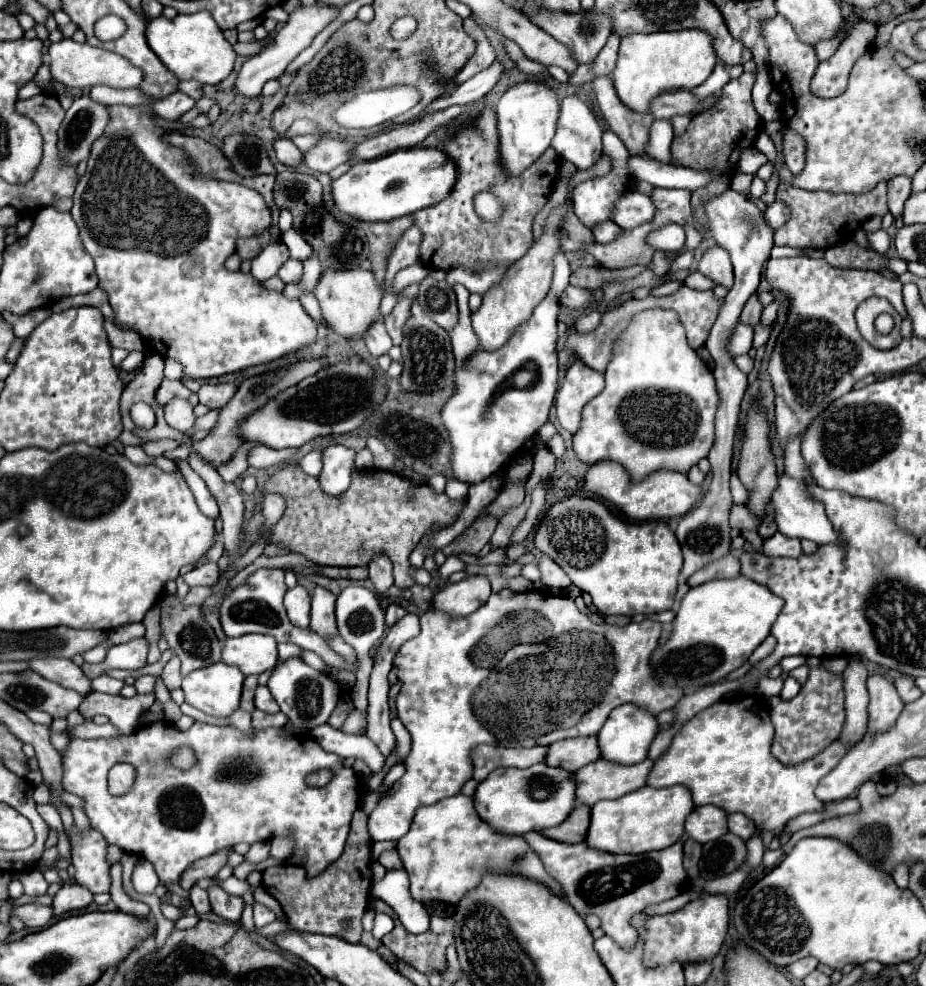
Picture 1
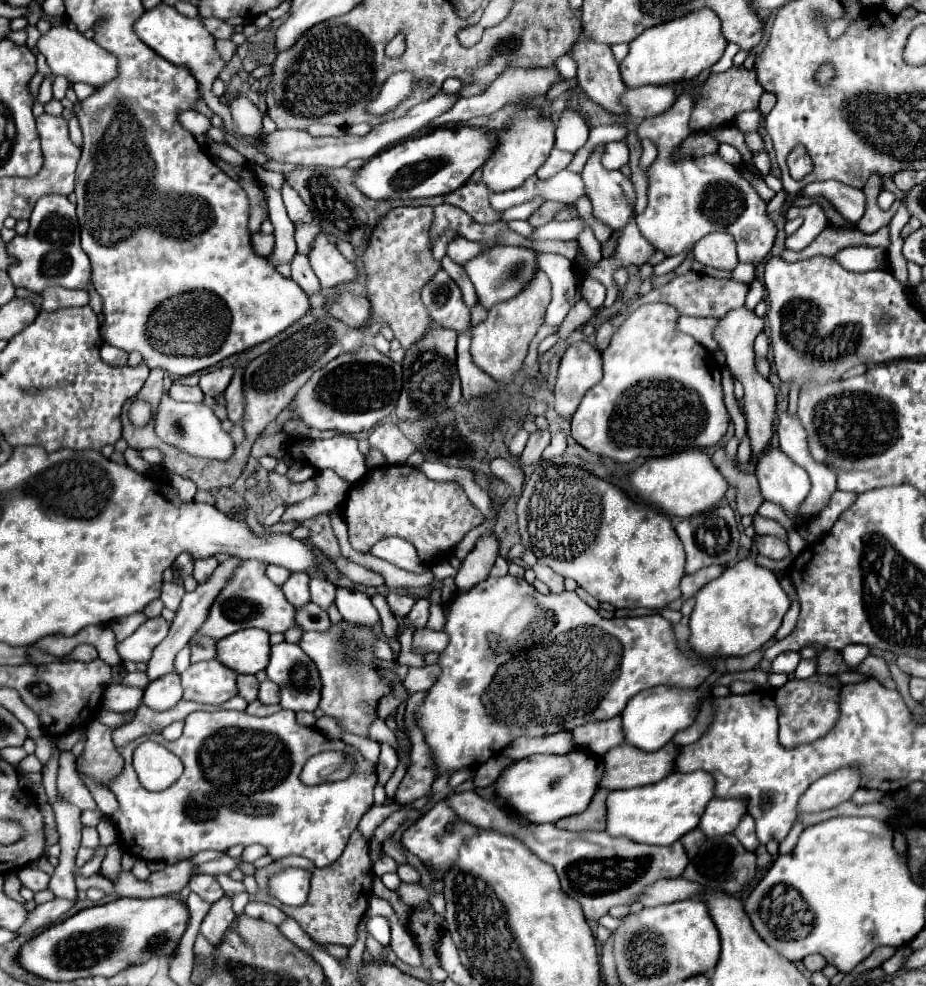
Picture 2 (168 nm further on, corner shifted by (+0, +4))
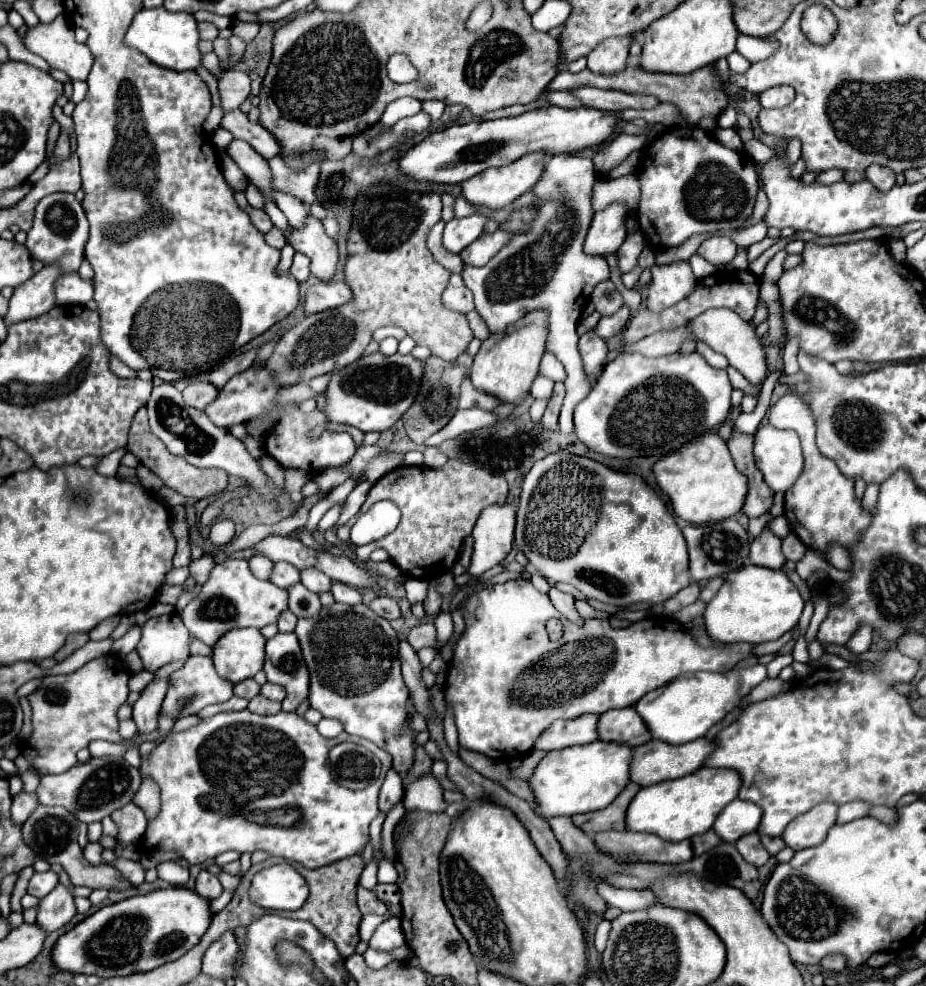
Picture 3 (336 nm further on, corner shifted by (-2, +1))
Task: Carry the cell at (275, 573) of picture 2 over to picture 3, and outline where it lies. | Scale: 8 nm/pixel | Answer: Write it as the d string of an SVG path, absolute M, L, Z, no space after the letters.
M252 555L248 559L248 565L250 565L250 571L258 577L258 579L268 579L270 577L270 569L272 569L272 563L266 559L266 557L260 557L260 555Z

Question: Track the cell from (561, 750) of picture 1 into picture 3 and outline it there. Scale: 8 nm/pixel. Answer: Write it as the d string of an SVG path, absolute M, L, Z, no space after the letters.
M634 707L612 709L600 717L598 733L602 741L616 741L630 747L638 747L648 743L648 729L644 729L644 721L640 721Z

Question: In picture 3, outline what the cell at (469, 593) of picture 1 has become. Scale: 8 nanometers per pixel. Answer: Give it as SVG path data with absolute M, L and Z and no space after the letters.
M504 503L504 505L490 505L484 509L484 513L478 517L476 527L472 531L476 543L474 543L474 555L470 565L470 575L478 577L484 571L496 567L512 549L514 541L514 515L516 505Z

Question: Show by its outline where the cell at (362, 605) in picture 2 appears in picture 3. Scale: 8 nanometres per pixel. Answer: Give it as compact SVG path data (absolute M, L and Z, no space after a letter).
M332 583L332 589L330 593L334 595L336 601L340 603L348 603L348 605L356 605L356 603L362 603L362 597L358 593L358 589L350 587L350 585L344 585L344 583Z

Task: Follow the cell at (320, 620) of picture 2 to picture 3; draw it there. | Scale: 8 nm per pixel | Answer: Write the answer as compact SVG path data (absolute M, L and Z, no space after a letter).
M302 583L292 585L292 589L288 589L288 593L290 593L290 611L296 617L312 617L322 607L318 595L308 591Z

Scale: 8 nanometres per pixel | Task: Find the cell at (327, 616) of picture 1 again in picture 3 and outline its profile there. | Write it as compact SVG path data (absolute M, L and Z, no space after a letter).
M308 567L308 569L302 569L300 575L302 575L302 583L304 583L308 589L312 589L314 593L330 591L332 579L330 579L326 573L322 573L320 569L316 569L316 567Z

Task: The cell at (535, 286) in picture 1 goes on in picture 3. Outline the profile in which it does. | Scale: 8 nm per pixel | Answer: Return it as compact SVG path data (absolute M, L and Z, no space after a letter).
M532 311L528 313L524 319L520 319L518 323L514 323L510 327L510 333L494 333L490 335L478 355L474 357L474 363L470 367L470 381L474 385L474 389L488 393L496 399L500 399L502 403L520 403L532 387L532 381L538 375L538 365L540 359L544 355L544 347L546 347L546 313L544 311Z

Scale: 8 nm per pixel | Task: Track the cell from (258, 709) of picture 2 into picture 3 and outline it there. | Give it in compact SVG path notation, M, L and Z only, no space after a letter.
M258 695L258 697L254 697L250 701L248 709L252 713L258 713L258 715L276 715L280 711L280 703L278 701L270 701L264 695Z

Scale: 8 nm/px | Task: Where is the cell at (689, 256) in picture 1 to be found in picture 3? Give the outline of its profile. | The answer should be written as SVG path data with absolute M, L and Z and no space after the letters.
M556 155L546 161L544 173L540 181L532 187L536 197L548 197L540 209L536 209L536 219L532 221L530 229L524 233L514 233L514 237L482 267L472 267L464 265L464 283L466 287L474 293L474 303L476 311L480 317L486 321L490 333L500 333L520 317L524 317L530 311L544 309L548 313L548 341L546 341L546 351L558 357L564 367L566 367L566 397L562 403L562 413L560 413L560 431L562 433L572 433L574 423L572 423L572 411L574 407L592 391L592 385L588 377L584 377L584 365L580 361L578 353L578 335L576 335L576 323L580 319L580 313L592 295L592 289L608 279L606 265L602 257L590 257L582 251L588 227L590 227L590 213L592 209L592 187L594 187L596 175L592 173L592 159L586 157L576 157L576 155Z

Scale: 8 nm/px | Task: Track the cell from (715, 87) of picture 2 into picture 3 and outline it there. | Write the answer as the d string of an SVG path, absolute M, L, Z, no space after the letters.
M628 65L622 73L616 75L602 75L602 73L592 73L590 69L584 69L580 73L570 73L570 71L560 71L548 89L578 89L578 87L600 87L600 89L618 89L624 93L634 93L634 95L654 95L660 103L672 103L676 105L678 113L682 115L684 121L688 123L698 123L706 115L718 117L730 103L726 93L722 91L722 85L714 79L712 71L708 67L696 69L686 75L672 75L672 73L648 73L640 65Z

